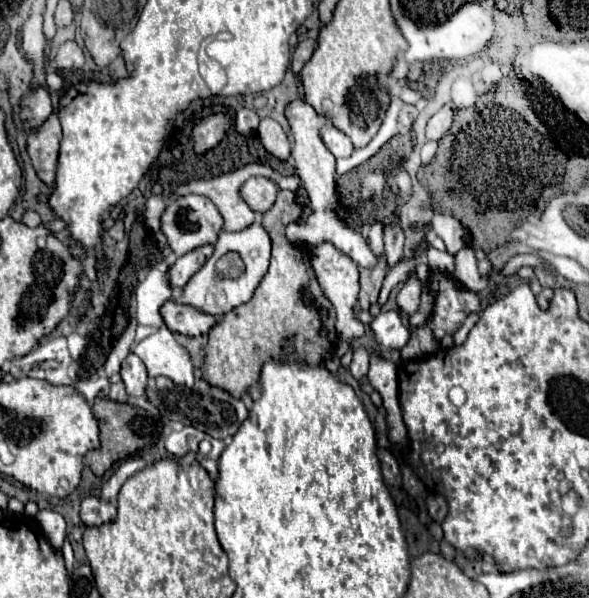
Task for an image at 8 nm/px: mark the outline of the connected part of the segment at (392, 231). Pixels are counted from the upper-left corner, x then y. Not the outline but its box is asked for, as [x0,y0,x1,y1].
[383,221,405,265]

